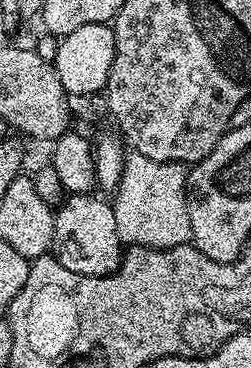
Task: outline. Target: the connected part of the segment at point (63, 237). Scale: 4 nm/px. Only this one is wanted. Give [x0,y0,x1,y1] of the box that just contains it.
[53,194,124,276]

